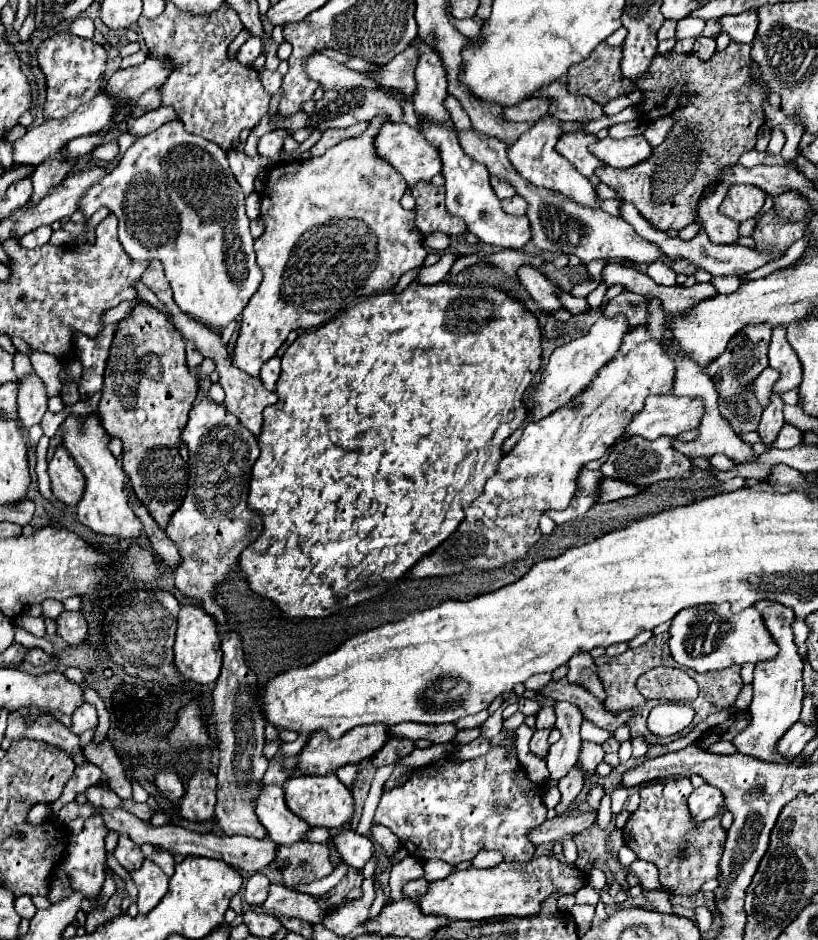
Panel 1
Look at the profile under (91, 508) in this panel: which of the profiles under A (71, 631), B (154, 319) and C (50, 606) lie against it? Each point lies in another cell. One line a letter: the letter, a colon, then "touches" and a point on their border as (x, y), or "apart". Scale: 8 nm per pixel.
A: apart
B: touches (125, 473)
C: apart

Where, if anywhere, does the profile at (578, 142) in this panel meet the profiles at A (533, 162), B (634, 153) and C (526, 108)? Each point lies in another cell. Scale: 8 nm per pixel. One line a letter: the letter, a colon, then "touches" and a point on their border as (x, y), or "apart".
A: touches (566, 158)
B: touches (594, 154)
C: apart

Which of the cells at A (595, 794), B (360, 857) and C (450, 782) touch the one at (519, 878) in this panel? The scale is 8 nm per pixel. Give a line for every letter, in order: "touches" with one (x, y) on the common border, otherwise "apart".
A: apart
B: apart
C: touches (517, 861)

